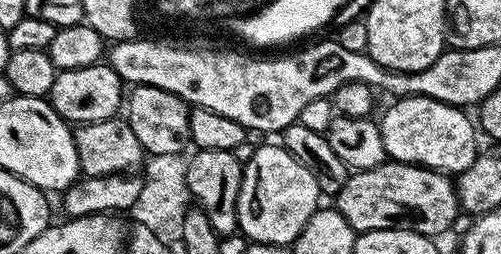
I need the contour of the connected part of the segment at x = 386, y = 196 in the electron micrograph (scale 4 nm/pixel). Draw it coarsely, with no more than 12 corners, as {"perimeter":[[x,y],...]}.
{"perimeter":[[389,160],[354,171],[335,207],[354,232],[437,238],[459,217],[446,173]]}

